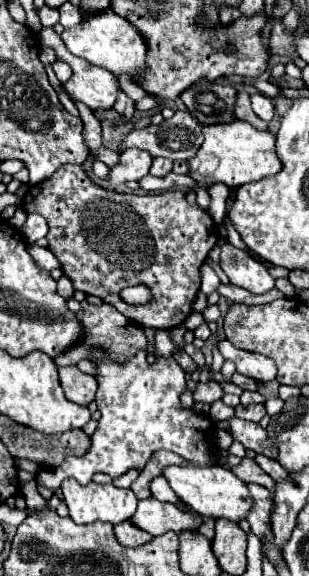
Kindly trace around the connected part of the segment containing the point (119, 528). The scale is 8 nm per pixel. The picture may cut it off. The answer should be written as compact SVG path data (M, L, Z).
M125 521L125 523L115 525L115 537L117 537L125 547L139 547L139 545L149 543L149 539L153 539L153 535L149 535L149 533L145 533L143 529L135 527L131 521Z

